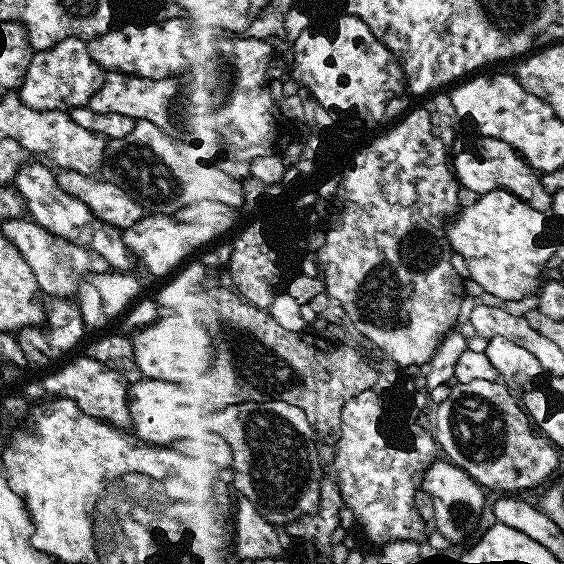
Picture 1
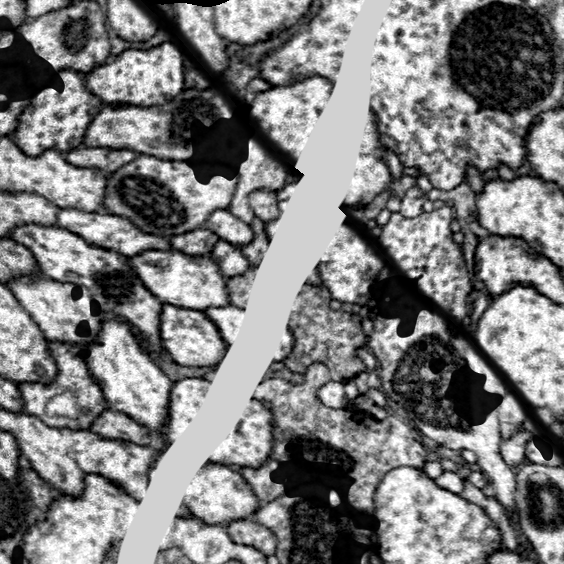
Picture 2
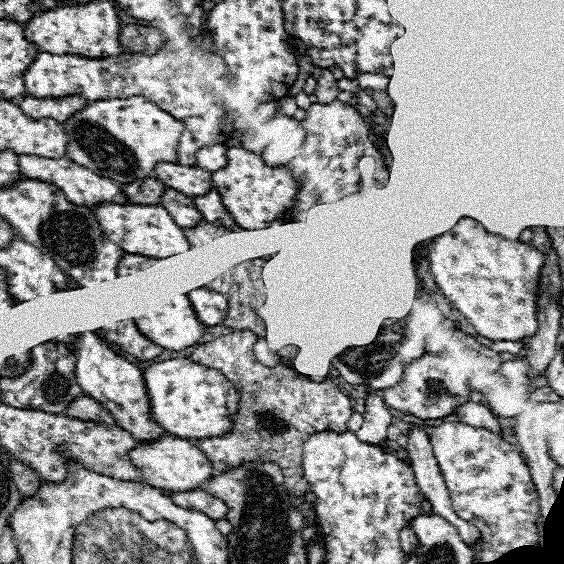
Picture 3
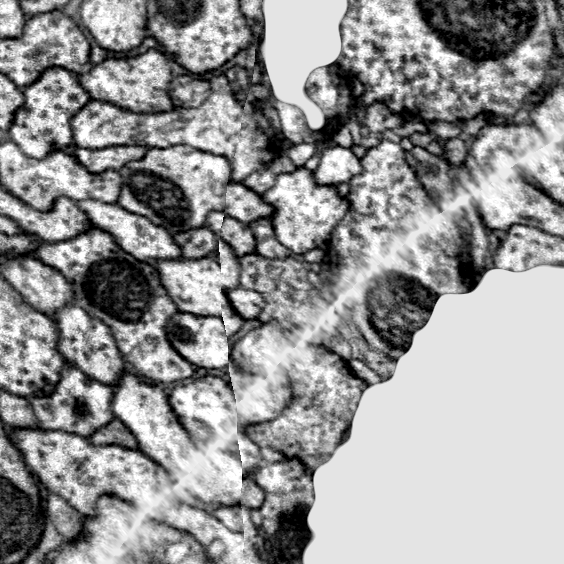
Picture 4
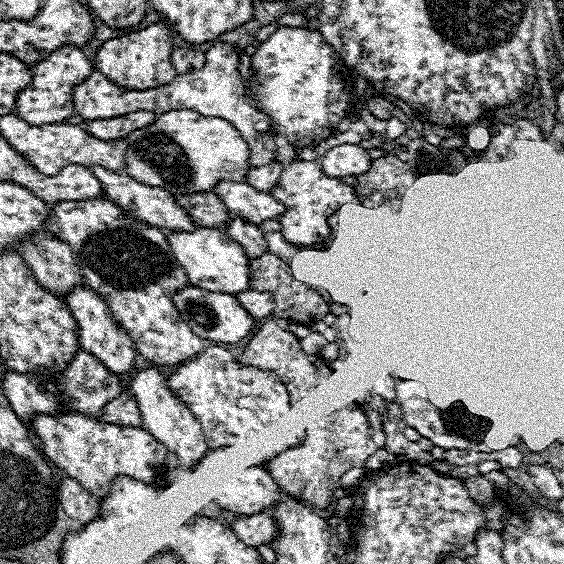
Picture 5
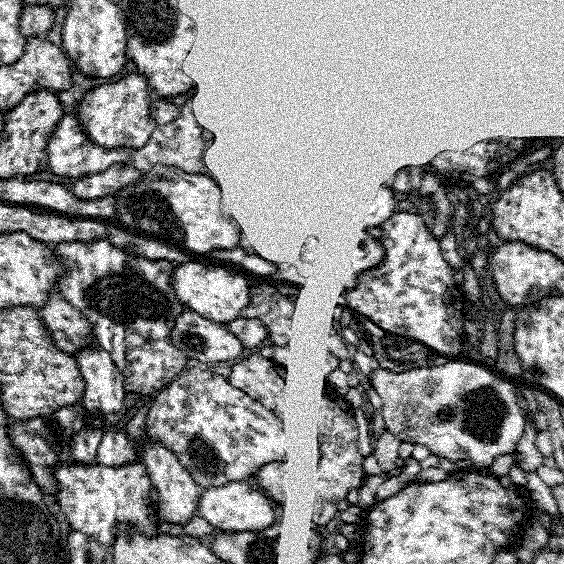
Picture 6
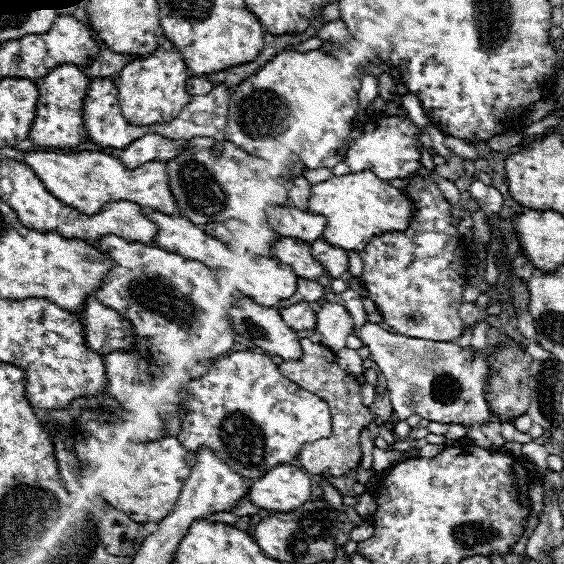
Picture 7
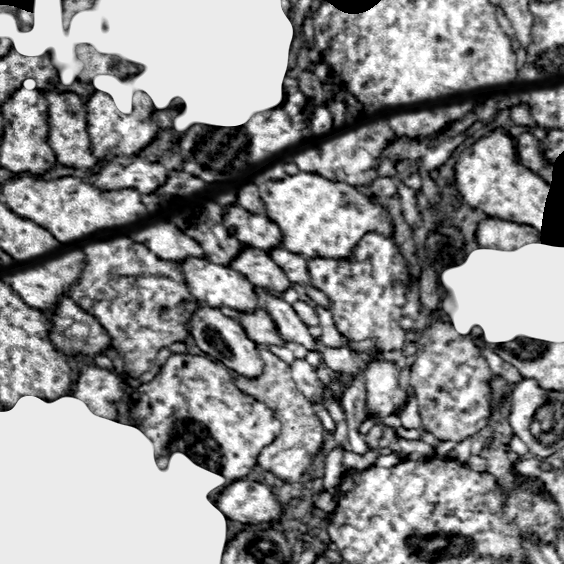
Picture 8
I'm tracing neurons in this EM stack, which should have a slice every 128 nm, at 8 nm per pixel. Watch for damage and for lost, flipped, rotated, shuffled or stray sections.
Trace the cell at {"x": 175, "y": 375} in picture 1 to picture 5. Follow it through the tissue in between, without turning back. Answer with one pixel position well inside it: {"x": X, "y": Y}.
{"x": 239, "y": 407}

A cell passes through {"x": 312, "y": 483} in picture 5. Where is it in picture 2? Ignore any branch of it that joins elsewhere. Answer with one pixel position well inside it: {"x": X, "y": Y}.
{"x": 343, "y": 448}

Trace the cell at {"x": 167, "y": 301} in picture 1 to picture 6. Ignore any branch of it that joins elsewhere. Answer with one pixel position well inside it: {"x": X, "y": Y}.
{"x": 205, "y": 341}

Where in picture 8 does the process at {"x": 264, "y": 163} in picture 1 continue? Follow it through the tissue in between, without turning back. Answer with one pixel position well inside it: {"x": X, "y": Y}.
{"x": 249, "y": 198}

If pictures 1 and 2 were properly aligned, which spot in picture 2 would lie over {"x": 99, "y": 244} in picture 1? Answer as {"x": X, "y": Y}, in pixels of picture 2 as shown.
{"x": 81, "y": 273}

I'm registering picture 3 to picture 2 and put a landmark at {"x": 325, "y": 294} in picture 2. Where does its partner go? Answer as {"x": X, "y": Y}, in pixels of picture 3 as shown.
{"x": 225, "y": 223}

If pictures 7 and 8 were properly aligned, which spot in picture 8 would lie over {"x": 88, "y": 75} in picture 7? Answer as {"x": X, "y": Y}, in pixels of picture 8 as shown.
{"x": 48, "y": 94}

